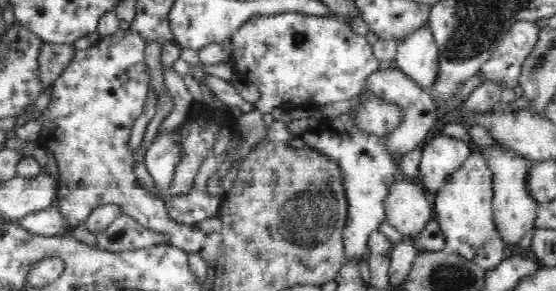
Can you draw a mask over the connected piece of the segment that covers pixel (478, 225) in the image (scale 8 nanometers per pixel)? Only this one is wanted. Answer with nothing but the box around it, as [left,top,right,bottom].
[432,150,504,270]

